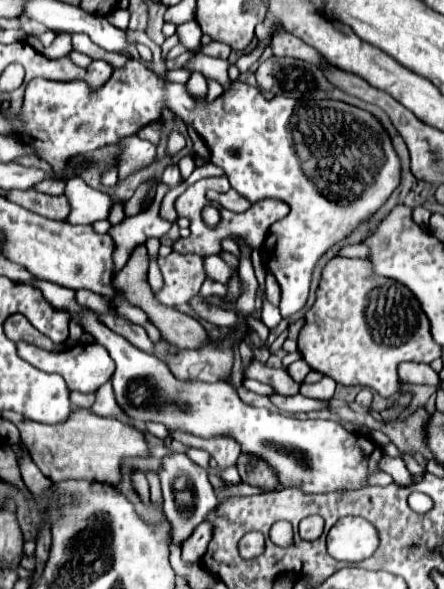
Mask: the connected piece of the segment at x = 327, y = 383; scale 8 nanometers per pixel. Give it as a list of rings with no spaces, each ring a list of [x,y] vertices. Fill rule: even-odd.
[[[325,376],[325,378],[323,378],[321,382],[317,382],[317,384],[307,384],[307,382],[303,382],[299,392],[301,392],[303,396],[307,396],[307,398],[331,400],[333,394],[335,394],[335,386],[337,386],[337,382],[335,382],[333,378],[329,378],[329,376]]]

